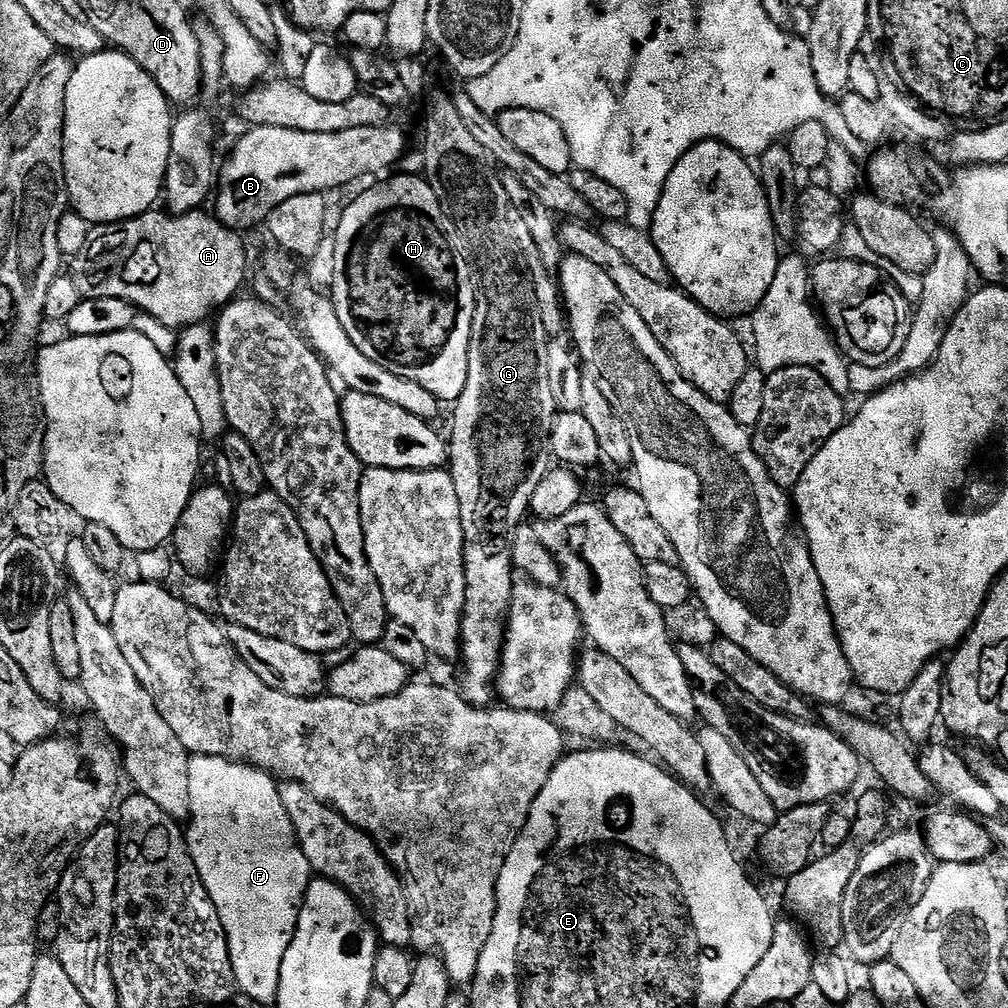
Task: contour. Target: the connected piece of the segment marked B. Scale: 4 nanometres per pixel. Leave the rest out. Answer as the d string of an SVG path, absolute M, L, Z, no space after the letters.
M389 122L386 124L379 124L378 126L358 126L354 130L342 130L338 134L310 134L303 132L297 128L283 128L282 126L262 126L257 128L255 126L247 129L248 133L241 138L236 144L236 149L233 150L229 156L228 161L223 161L222 167L218 172L218 183L214 189L214 204L216 200L216 209L214 215L217 220L220 220L225 227L231 230L245 230L244 228L252 228L255 224L263 225L271 212L278 206L282 206L282 202L286 202L286 198L294 198L298 194L314 194L315 192L321 194L329 194L335 188L344 188L347 184L352 184L355 180L360 180L363 176L372 176L375 172L384 172L387 168L395 169L400 160L403 159L405 153L409 151L408 140L404 137L404 132L400 128L395 128L395 123Z

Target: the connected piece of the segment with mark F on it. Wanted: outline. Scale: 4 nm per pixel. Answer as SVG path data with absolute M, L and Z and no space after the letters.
M192 756L190 763L192 782L192 815L190 825L186 832L188 848L196 863L198 874L222 918L222 926L228 935L228 956L232 960L232 969L236 975L236 987L241 993L245 992L252 1000L260 1004L268 1004L280 994L280 971L286 958L286 950L290 950L292 939L296 936L296 923L300 917L300 909L304 899L304 892L307 890L314 873L306 854L300 848L300 842L296 838L296 828L292 825L292 818L288 813L288 807L284 805L282 792L276 789L277 781L262 768L254 768L251 764L242 764L238 760L228 760L225 756Z

